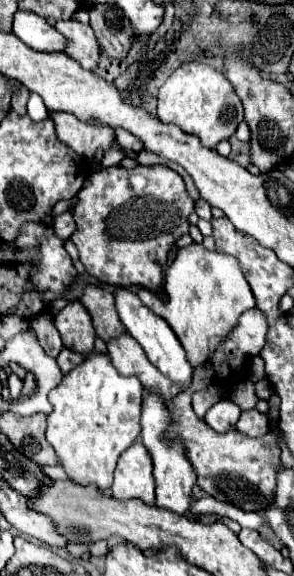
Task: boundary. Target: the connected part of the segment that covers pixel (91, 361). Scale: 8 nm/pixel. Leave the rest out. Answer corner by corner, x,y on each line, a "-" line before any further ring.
91,353
63,377
61,385
49,395
53,411
47,419
47,441
69,477
79,477
79,483
93,483
99,491
111,487
119,455
141,433
141,395
141,383
135,377
121,377
103,353

